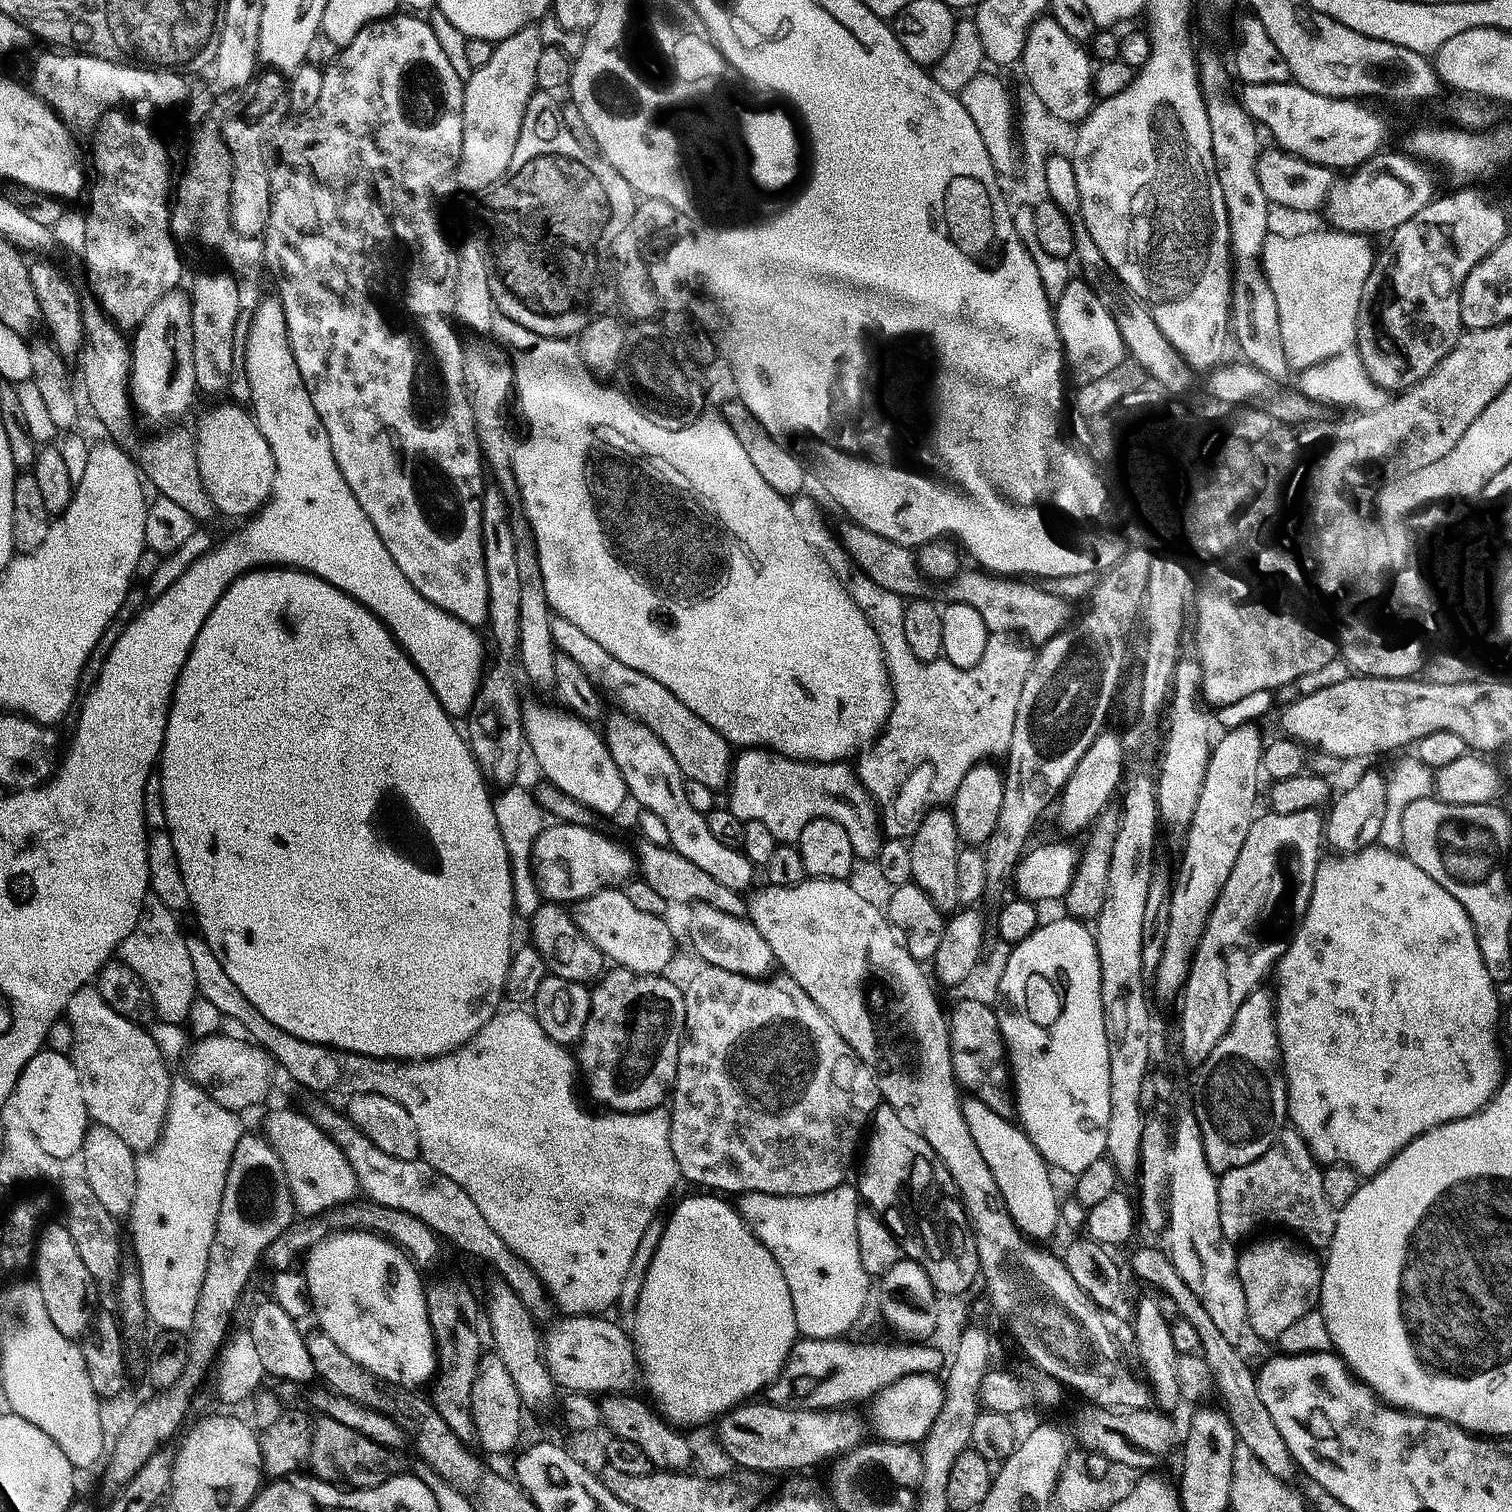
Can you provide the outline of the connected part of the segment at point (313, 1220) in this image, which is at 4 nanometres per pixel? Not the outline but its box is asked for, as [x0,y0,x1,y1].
[263,1198,441,1273]

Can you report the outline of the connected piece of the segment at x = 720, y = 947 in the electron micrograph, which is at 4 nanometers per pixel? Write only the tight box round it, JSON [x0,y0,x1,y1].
[692,904,776,980]

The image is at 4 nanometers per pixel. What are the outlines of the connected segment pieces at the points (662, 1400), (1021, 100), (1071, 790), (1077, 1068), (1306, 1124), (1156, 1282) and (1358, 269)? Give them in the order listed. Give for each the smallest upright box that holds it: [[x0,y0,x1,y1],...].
[[634,1194,802,1429],[1013,85,1076,209],[1058,730,1126,836],[998,919,1110,1174],[1274,846,1506,1178],[1140,1255,1298,1482],[1265,234,1377,370]]

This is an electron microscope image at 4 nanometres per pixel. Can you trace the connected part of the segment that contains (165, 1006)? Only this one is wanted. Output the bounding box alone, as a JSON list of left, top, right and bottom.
[118,895,198,1024]

